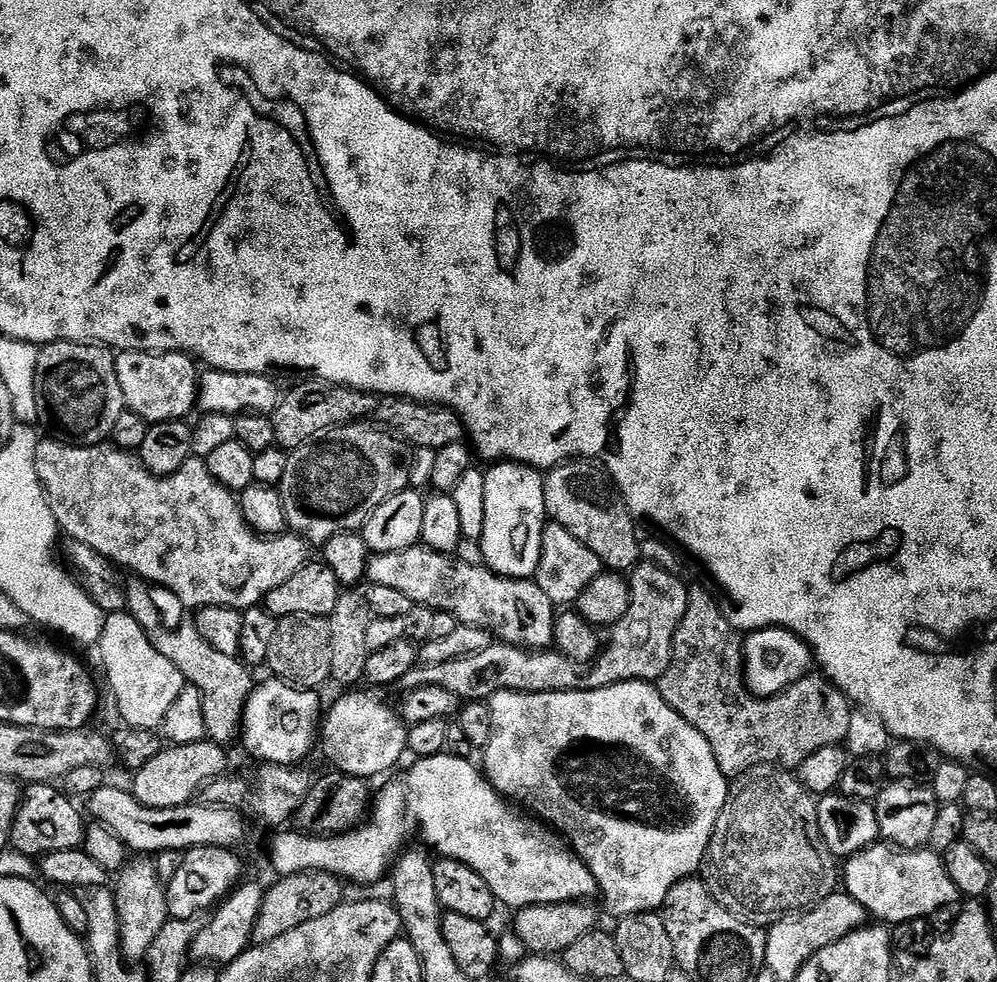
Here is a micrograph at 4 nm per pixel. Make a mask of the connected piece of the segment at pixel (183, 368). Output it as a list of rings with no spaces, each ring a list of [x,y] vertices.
[[[120,352],[116,357],[118,386],[122,386],[127,411],[138,414],[149,425],[168,421],[183,421],[198,404],[200,394],[201,369],[196,369],[197,361],[186,352]]]

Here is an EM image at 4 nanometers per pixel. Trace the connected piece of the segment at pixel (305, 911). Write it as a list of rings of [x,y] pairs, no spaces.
[[[299,872],[293,876],[281,876],[275,881],[273,888],[264,893],[262,910],[258,914],[258,922],[254,926],[253,941],[258,944],[274,942],[274,938],[282,938],[290,930],[310,922],[314,918],[326,918],[338,905],[345,903],[345,881],[328,872]]]

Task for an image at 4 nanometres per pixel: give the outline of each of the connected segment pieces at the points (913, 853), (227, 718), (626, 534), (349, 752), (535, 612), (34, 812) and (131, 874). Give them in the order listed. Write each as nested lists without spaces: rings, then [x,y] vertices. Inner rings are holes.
[[[877,842],[871,848],[847,857],[842,868],[842,888],[854,902],[858,902],[867,910],[869,917],[878,919],[885,925],[904,924],[907,920],[920,920],[923,916],[932,916],[943,908],[951,906],[955,900],[961,899],[960,891],[950,882],[950,874],[946,874],[943,859],[932,850],[905,850],[887,842]]]
[[[132,578],[126,584],[127,613],[134,617],[138,626],[150,638],[150,642],[160,654],[166,654],[168,664],[176,667],[185,677],[187,683],[194,685],[200,691],[203,698],[203,714],[206,718],[207,739],[214,744],[229,746],[237,743],[244,723],[244,711],[247,702],[251,698],[254,689],[254,681],[250,673],[249,665],[243,659],[222,654],[222,650],[214,650],[206,638],[196,629],[195,623],[180,624],[177,628],[167,628],[160,617],[160,608],[152,597],[153,589],[147,580]]]
[[[577,458],[566,460],[544,476],[544,493],[549,521],[561,524],[582,546],[594,550],[605,569],[628,574],[641,563],[641,537],[636,537],[637,521],[630,514],[611,476],[599,463]]]
[[[348,690],[344,697],[341,700],[336,700],[332,704],[332,709],[327,709],[326,715],[323,717],[322,723],[319,725],[318,728],[318,744],[321,748],[324,747],[324,756],[326,759],[332,763],[331,767],[335,769],[337,772],[344,773],[345,776],[358,776],[361,778],[373,778],[372,776],[380,776],[383,772],[388,772],[391,770],[392,767],[395,766],[396,763],[399,762],[403,756],[406,756],[408,752],[408,729],[409,725],[405,724],[403,720],[400,719],[399,711],[395,707],[392,708],[390,705],[387,704],[386,701],[383,700],[381,693],[376,690],[368,690],[372,692],[356,692],[360,690]]]
[[[423,546],[376,554],[368,561],[369,585],[391,586],[402,590],[413,605],[437,612],[449,612],[461,625],[484,628],[499,643],[513,644],[529,650],[548,650],[556,639],[557,609],[542,594],[535,579],[512,580],[497,576],[487,566],[475,568],[447,552],[435,552]]]
[[[30,784],[23,789],[20,797],[20,808],[16,811],[16,817],[12,823],[11,847],[27,858],[43,858],[52,852],[65,852],[80,848],[84,842],[86,831],[86,816],[83,811],[76,809],[77,801],[65,794],[59,787],[52,784]]]
[[[140,854],[129,859],[128,863],[120,869],[118,879],[115,881],[114,891],[118,918],[120,919],[120,950],[128,962],[140,962],[147,957],[154,938],[166,926],[168,915],[168,894],[165,881],[160,881],[160,872],[156,869],[155,859]],[[140,960],[140,961],[136,961]]]

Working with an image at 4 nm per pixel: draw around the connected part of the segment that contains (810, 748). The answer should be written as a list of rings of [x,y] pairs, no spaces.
[[[693,587],[688,593],[688,609],[676,631],[672,661],[666,674],[660,676],[658,687],[665,702],[678,715],[686,718],[686,722],[690,722],[690,726],[694,726],[694,730],[706,738],[706,742],[710,742],[710,750],[714,750],[714,758],[718,758],[722,774],[729,778],[743,777],[760,764],[799,769],[800,764],[814,754],[814,750],[844,744],[854,711],[848,697],[843,696],[823,674],[804,676],[776,696],[755,696],[744,680],[744,642],[741,633],[704,588]]]

